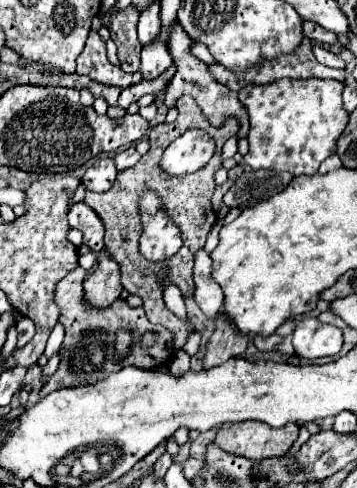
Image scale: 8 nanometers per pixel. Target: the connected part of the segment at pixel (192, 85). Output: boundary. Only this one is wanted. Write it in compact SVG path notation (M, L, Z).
M176 25L172 29L172 35L168 39L168 49L174 57L174 65L176 65L176 73L172 77L172 81L168 83L168 89L166 89L166 107L174 107L178 97L180 95L190 95L196 99L196 103L200 105L200 109L204 111L204 115L208 117L208 121L212 121L214 125L220 125L220 121L224 121L228 115L234 115L238 117L240 121L240 131L238 131L238 139L242 137L248 137L248 129L250 129L250 121L248 121L248 113L244 109L244 105L240 105L240 99L238 99L238 93L236 91L230 91L226 85L218 83L212 73L208 71L208 65L198 61L194 55L190 55L190 45L192 45L192 39L184 33L184 29L180 25Z

